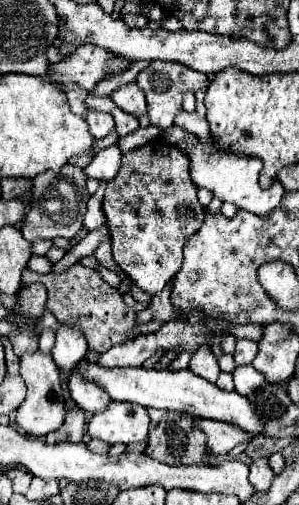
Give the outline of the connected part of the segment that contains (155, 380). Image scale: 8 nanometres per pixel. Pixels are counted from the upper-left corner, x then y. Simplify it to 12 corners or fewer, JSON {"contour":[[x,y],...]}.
{"contour":[[105,368],[79,374],[113,400],[221,420],[251,436],[253,404],[191,370]]}

